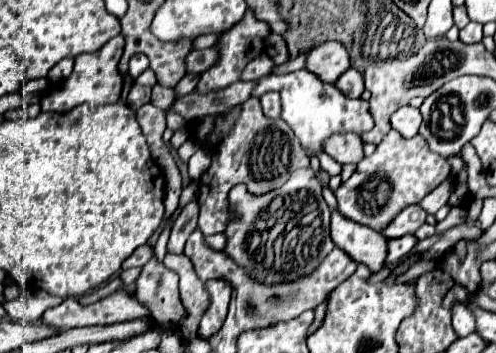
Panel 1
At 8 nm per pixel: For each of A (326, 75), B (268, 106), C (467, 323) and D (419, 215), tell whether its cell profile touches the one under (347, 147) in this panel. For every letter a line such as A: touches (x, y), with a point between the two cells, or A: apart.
A: apart
B: apart
C: apart
D: apart

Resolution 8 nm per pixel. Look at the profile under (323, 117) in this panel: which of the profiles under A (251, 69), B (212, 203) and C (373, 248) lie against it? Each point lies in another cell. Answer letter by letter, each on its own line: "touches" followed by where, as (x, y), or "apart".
A: touches (263, 76)
B: touches (298, 138)
C: apart

